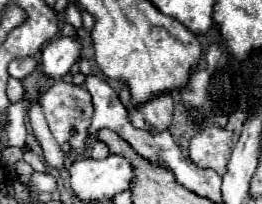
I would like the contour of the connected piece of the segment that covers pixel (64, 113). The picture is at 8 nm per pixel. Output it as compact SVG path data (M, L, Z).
M57 80L49 90L45 90L41 94L39 104L43 108L43 114L47 118L47 126L49 126L51 134L55 136L55 140L59 144L69 144L69 148L75 152L83 152L85 140L87 140L87 128L91 124L91 114L93 114L91 96L87 94L87 90L83 86L75 86L75 84Z

